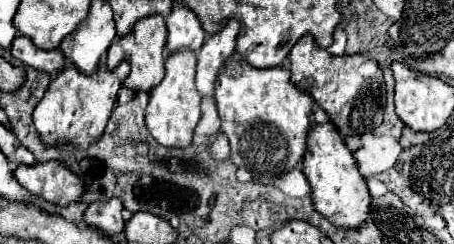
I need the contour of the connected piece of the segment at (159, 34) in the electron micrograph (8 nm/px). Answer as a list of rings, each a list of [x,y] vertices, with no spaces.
[[[145,17],[145,21],[137,21],[137,25],[129,37],[121,37],[111,45],[111,49],[107,51],[105,65],[107,65],[107,69],[115,69],[119,63],[127,61],[131,65],[131,73],[125,79],[123,87],[131,89],[135,93],[139,93],[139,91],[149,93],[165,77],[165,59],[163,59],[165,41],[167,41],[165,19],[163,17]]]

